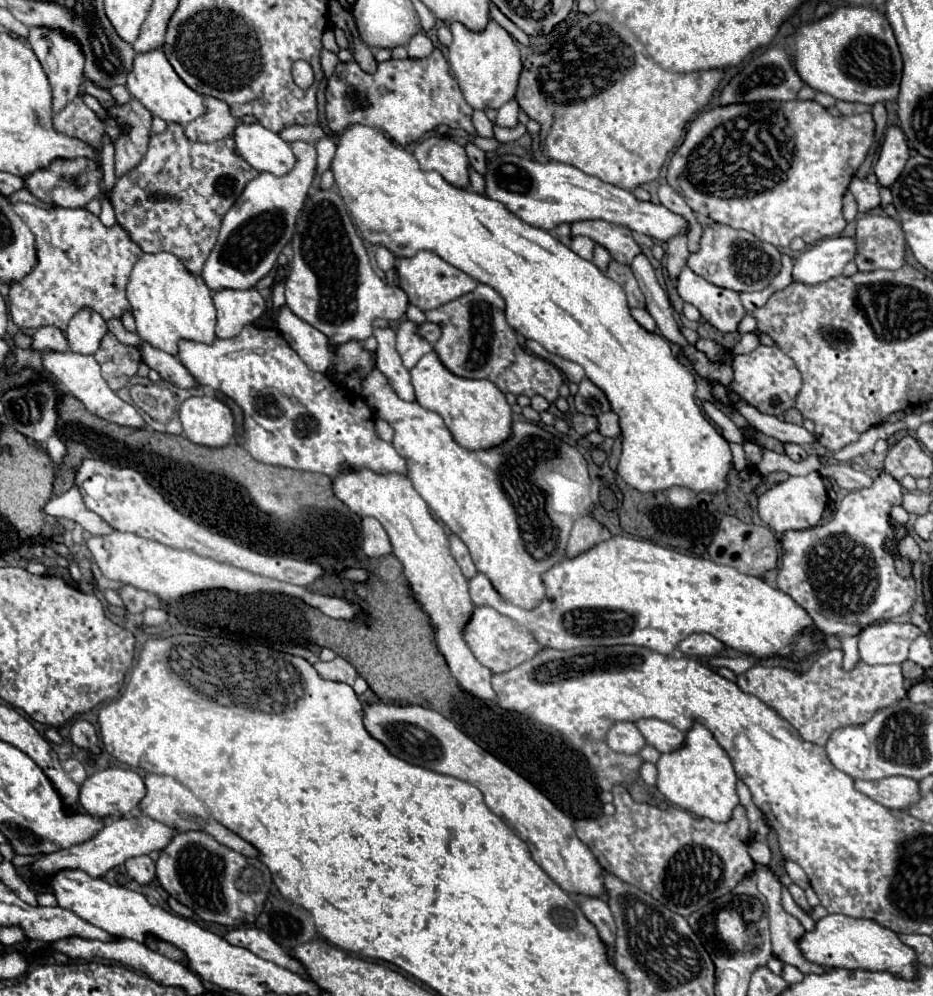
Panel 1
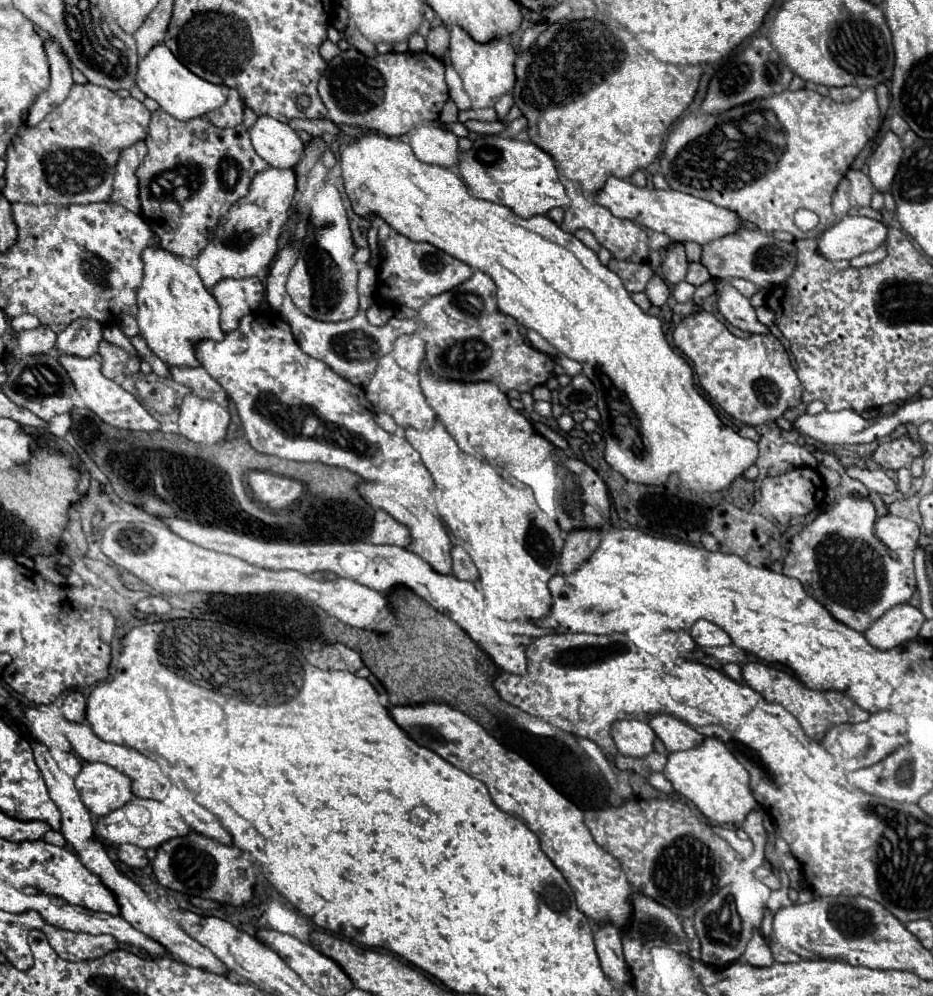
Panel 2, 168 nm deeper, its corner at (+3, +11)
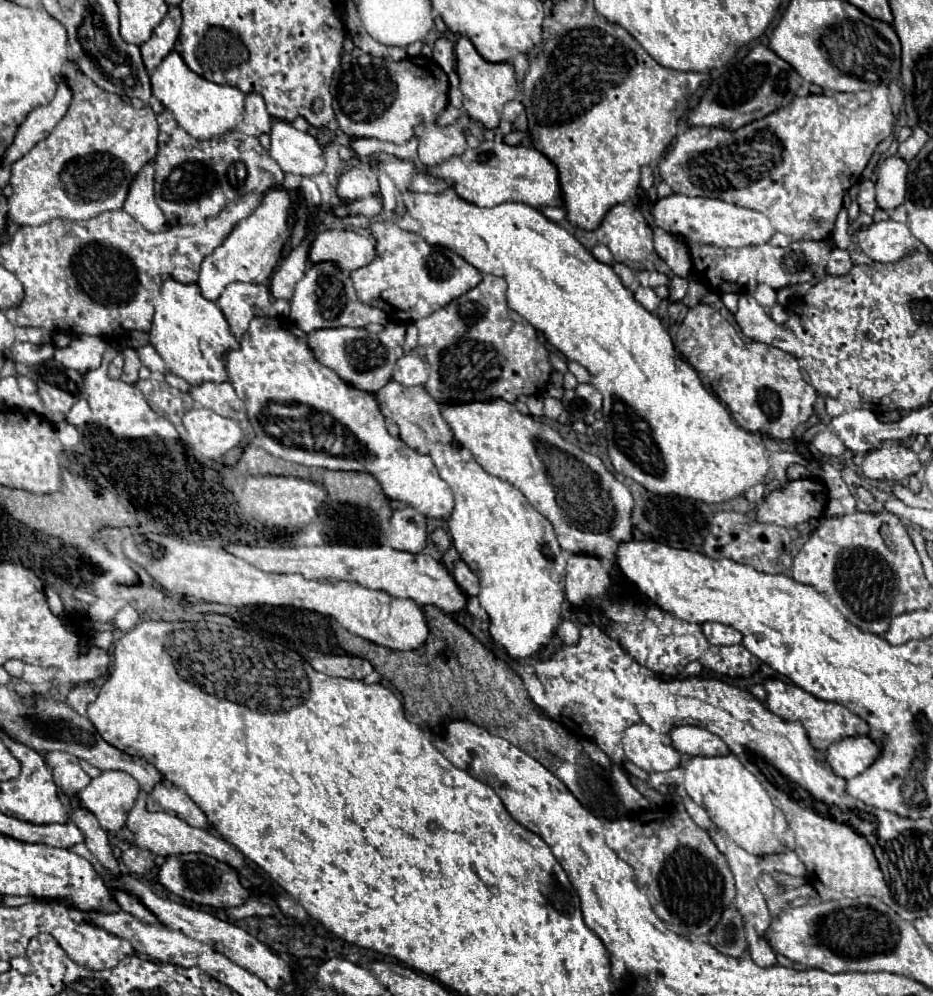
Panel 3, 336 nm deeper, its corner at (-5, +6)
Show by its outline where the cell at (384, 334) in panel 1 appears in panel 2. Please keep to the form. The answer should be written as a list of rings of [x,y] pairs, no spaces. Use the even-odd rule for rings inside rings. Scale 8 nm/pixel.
[[[390,354],[382,356],[382,360],[378,362],[378,368],[376,368],[370,384],[366,386],[366,398],[374,404],[376,410],[388,412],[396,420],[396,424],[402,428],[410,426],[416,430],[428,430],[428,428],[432,428],[432,424],[436,420],[434,410],[428,406],[426,398],[420,390],[418,376],[408,374],[406,370],[398,368],[398,364],[394,362],[394,358]]]

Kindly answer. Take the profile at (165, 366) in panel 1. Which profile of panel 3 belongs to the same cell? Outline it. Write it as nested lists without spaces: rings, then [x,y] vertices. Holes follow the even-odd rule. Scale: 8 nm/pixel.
[[[224,381],[224,383],[200,383],[190,387],[190,397],[194,399],[196,405],[206,407],[222,417],[234,419],[234,421],[244,421],[246,419],[246,409],[244,403],[236,397],[234,387]]]

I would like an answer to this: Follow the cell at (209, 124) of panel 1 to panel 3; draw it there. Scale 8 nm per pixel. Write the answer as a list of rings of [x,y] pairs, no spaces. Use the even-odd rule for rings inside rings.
[[[248,93],[246,103],[244,103],[244,113],[242,119],[236,125],[236,131],[258,137],[262,133],[268,133],[272,127],[272,119],[266,111],[266,103],[260,93]]]

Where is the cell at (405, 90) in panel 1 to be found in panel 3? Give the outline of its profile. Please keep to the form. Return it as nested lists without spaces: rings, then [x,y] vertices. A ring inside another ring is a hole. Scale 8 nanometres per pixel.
[[[364,59],[364,63],[350,63],[336,71],[332,87],[332,109],[340,123],[340,129],[348,137],[372,137],[388,143],[402,145],[414,135],[414,127],[420,123],[432,123],[448,107],[448,81],[438,69],[438,75],[432,69],[416,67],[410,59],[390,61],[390,59]]]

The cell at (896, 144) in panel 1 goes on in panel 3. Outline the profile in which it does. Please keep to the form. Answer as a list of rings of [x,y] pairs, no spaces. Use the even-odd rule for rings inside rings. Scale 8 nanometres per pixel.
[[[888,157],[880,165],[876,179],[876,203],[880,209],[892,211],[904,203],[906,175],[908,175],[908,165],[900,157]]]

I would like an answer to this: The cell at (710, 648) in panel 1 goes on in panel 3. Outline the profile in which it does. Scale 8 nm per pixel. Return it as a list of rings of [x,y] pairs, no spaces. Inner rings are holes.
[[[712,623],[712,633],[708,637],[710,645],[736,645],[740,641],[742,641],[742,635],[736,629],[722,623]]]

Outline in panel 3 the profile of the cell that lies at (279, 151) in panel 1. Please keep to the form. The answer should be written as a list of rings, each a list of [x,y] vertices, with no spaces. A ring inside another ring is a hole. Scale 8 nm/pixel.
[[[288,121],[272,125],[268,153],[290,175],[314,177],[324,167],[324,155],[316,139],[306,131],[294,129]]]

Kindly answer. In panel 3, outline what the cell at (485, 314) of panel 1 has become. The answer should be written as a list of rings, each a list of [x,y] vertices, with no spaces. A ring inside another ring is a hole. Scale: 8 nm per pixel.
[[[484,275],[476,287],[472,287],[462,297],[454,299],[448,307],[442,307],[414,323],[418,327],[418,349],[422,349],[422,359],[432,369],[430,379],[424,387],[440,405],[444,405],[446,401],[490,401],[494,397],[506,403],[514,403],[520,395],[535,395],[548,384],[553,371],[548,349],[538,347],[536,331],[530,323],[526,323],[526,327],[520,327],[510,319],[510,309],[504,301],[504,291],[506,281],[502,277]]]

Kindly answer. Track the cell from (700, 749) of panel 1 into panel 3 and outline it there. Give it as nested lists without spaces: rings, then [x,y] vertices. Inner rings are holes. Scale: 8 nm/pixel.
[[[732,753],[716,757],[690,757],[684,773],[686,777],[682,787],[686,789],[686,795],[708,811],[712,823],[728,839],[752,855],[786,851],[780,835],[774,829],[774,803],[768,791]]]

